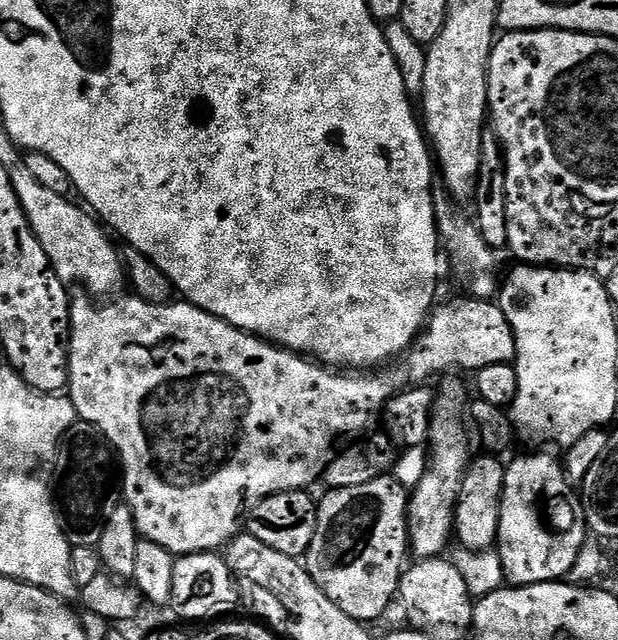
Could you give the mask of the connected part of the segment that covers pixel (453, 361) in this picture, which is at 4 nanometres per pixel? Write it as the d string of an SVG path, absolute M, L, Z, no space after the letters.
M127 294L124 300L111 298L106 302L96 302L90 295L79 295L83 296L76 295L71 302L71 333L69 334L69 362L67 363L69 378L65 389L66 395L73 402L76 417L82 423L90 424L92 428L97 429L111 445L121 465L121 492L123 488L124 494L127 495L126 507L130 508L137 522L140 537L169 550L176 558L193 556L198 552L218 553L226 549L227 545L244 531L245 521L256 506L264 504L271 496L282 492L302 492L310 489L312 487L310 484L318 476L320 479L326 473L327 462L332 455L331 447L334 446L335 440L349 435L350 432L359 432L362 428L369 427L371 419L374 416L376 419L382 413L383 407L396 396L397 390L407 385L422 385L430 381L427 379L434 372L447 372L450 368L459 367L464 368L468 374L474 374L485 366L512 363L515 358L513 330L498 303L490 300L466 298L467 300L461 301L459 305L441 305L440 303L430 313L423 331L415 337L414 344L402 357L399 363L403 364L396 363L390 370L375 370L370 374L348 374L343 370L332 370L300 353L288 352L286 348L272 344L270 340L265 340L262 336L252 336L249 332L242 332L237 326L201 310L190 302L154 304L145 302L134 294Z

